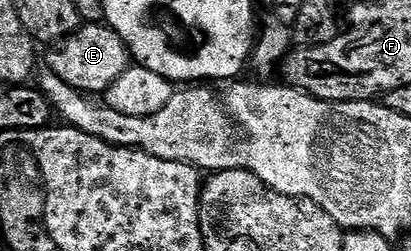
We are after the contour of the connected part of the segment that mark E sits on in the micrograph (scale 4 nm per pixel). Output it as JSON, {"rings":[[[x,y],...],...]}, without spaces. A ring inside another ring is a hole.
{"rings":[[[82,24],[72,33],[65,35],[53,43],[54,46],[47,54],[44,54],[44,62],[46,58],[45,69],[49,73],[55,74],[64,80],[64,84],[68,84],[74,90],[81,90],[87,95],[95,95],[96,92],[109,91],[110,85],[116,81],[125,71],[127,66],[131,65],[132,59],[130,51],[124,44],[124,40],[120,40],[118,33],[110,29],[106,24]]]}

